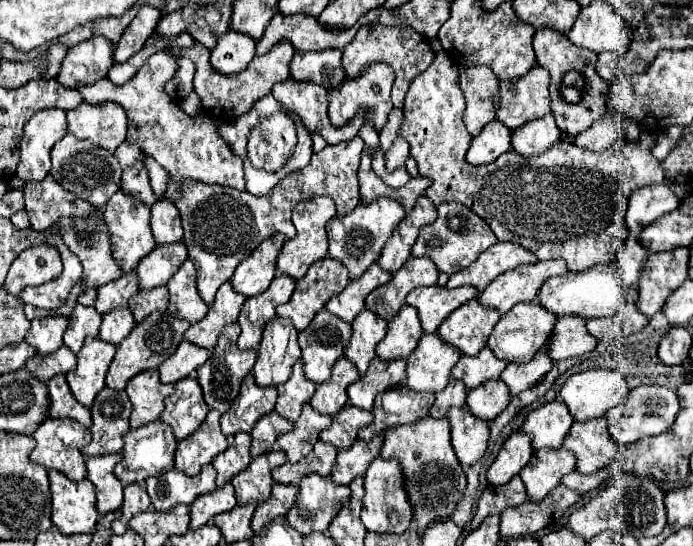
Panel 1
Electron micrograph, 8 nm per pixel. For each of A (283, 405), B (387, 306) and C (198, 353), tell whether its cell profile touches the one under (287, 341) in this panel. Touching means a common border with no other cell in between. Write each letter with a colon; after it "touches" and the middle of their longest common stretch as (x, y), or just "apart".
A: touches (290, 374)
B: apart
C: apart

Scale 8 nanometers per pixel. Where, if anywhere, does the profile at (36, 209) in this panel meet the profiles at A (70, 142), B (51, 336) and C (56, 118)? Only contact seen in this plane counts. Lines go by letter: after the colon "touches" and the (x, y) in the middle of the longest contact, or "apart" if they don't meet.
A: touches (62, 186)
B: apart
C: touches (36, 180)

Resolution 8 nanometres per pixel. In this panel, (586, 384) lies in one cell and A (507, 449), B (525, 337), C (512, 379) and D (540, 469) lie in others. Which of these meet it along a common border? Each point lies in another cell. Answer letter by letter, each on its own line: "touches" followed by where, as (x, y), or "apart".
A: apart
B: apart
C: apart
D: apart

